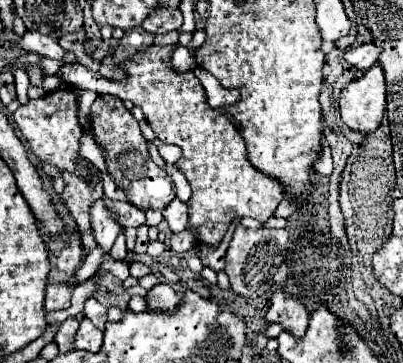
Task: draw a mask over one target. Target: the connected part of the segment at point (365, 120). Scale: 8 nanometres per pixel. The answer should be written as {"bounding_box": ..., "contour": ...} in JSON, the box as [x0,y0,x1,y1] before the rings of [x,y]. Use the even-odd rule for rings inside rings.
{"bounding_box":[340,64,386,134],"contour":[[[374,64],[360,80],[346,84],[340,92],[342,122],[362,134],[374,132],[386,108],[386,82],[380,64]]]}

